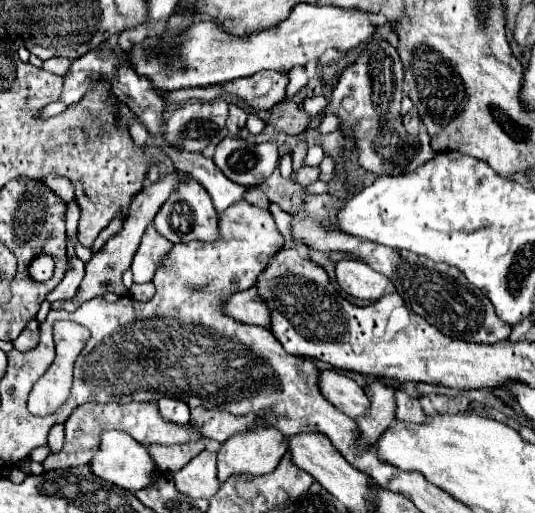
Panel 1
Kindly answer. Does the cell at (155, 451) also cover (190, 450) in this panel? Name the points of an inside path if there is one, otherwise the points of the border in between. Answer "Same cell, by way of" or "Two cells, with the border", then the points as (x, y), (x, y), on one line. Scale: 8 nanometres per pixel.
Same cell, by way of (187, 455)

